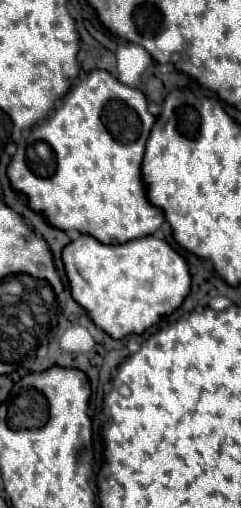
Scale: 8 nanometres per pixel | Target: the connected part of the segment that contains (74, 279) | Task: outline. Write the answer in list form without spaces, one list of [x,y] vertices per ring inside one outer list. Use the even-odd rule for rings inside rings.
[[[81,235],[63,249],[61,259],[71,297],[113,339],[141,335],[161,317],[171,315],[191,289],[185,259],[169,243],[151,235],[123,245],[103,245],[89,235]]]

